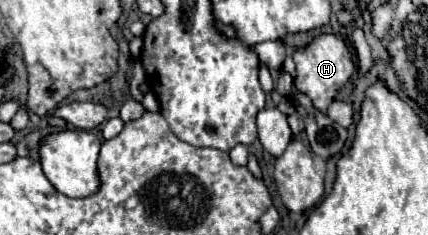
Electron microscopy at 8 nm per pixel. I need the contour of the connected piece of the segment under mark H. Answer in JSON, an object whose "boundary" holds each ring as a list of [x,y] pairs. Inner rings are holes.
{"boundary":[[[323,34],[319,38],[315,38],[307,48],[297,50],[293,54],[293,60],[295,60],[295,66],[297,66],[297,78],[295,78],[297,90],[305,92],[313,100],[315,108],[321,110],[321,112],[327,112],[327,106],[333,102],[337,90],[355,72],[351,50],[343,42],[343,38],[333,36],[333,34]]]}

